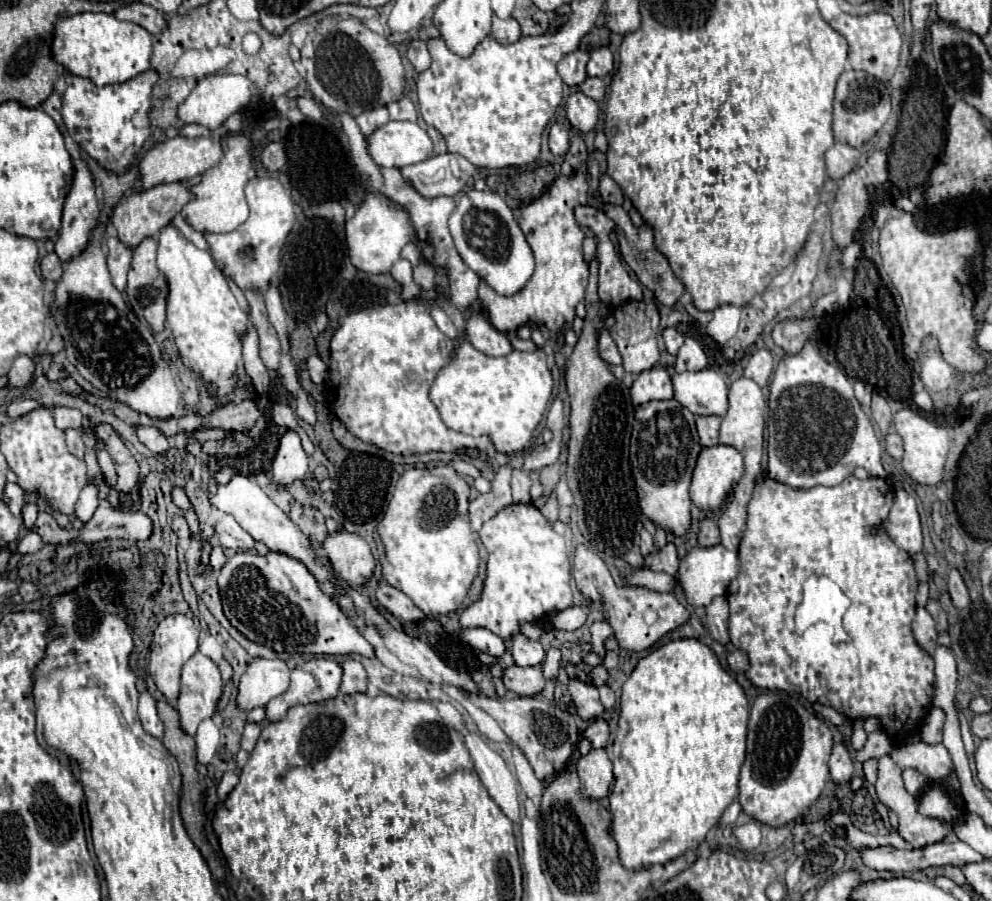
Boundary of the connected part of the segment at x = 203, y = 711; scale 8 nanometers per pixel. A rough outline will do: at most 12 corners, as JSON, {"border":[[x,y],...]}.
{"border":[[195,652],[183,666],[177,700],[193,736],[215,714],[223,682],[217,664]]}

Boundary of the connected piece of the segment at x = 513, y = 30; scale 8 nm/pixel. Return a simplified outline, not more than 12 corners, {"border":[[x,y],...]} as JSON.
{"border":[[493,18],[491,36],[499,44],[521,38],[515,18]]}

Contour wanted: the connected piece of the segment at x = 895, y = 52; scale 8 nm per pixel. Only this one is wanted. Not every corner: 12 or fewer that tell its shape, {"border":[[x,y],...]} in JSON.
{"border":[[841,14],[849,64],[889,82],[901,34],[889,14]]}

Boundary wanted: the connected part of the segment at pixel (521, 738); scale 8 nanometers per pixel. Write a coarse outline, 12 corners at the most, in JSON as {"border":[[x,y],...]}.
{"border":[[465,694],[497,720],[541,780],[563,770],[579,730],[543,698]]}

